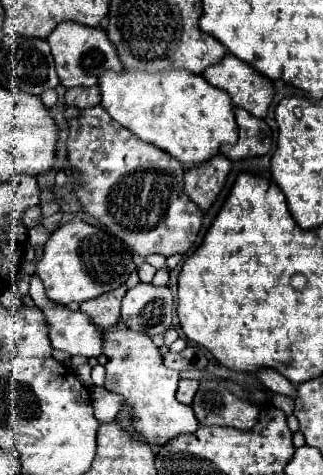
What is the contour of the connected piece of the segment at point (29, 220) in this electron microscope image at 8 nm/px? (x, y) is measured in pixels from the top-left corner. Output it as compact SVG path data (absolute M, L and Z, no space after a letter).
M33 206L31 210L27 210L22 216L22 222L25 227L31 228L36 226L37 222L41 220L41 208L39 206Z

